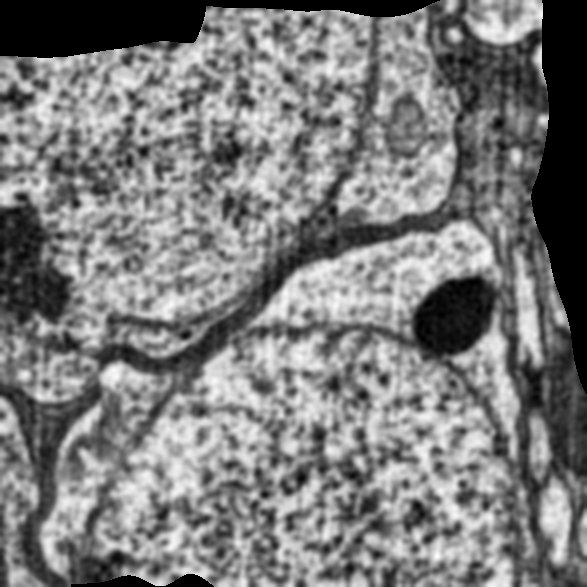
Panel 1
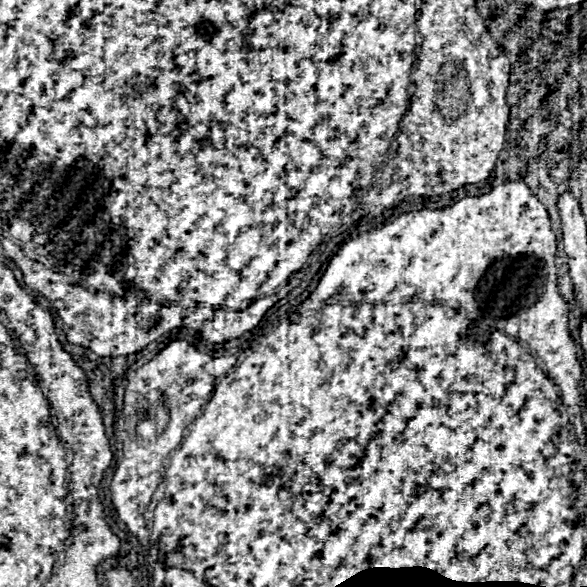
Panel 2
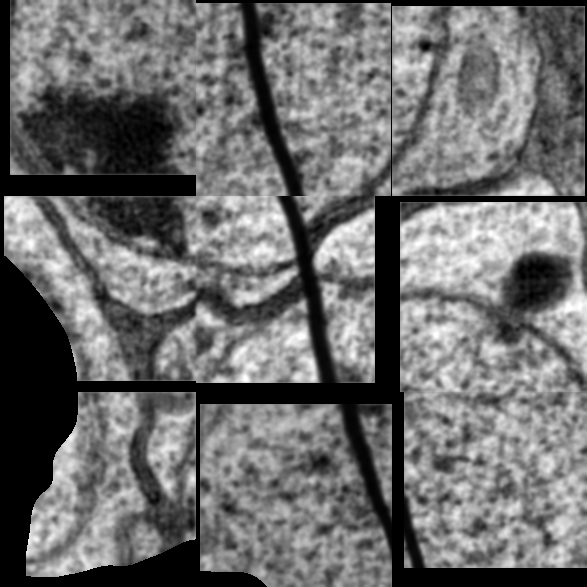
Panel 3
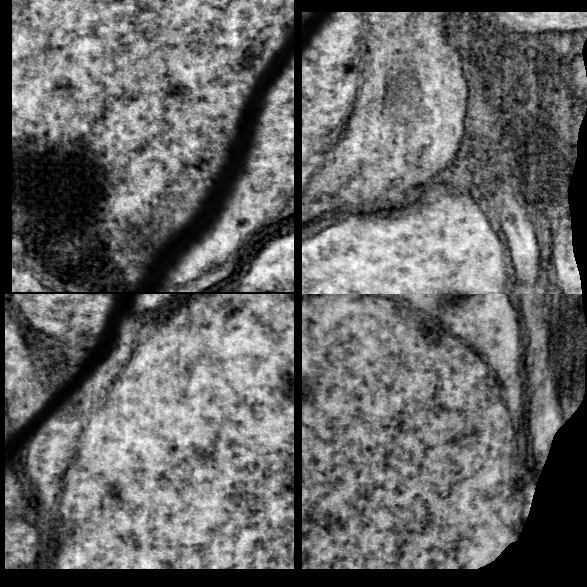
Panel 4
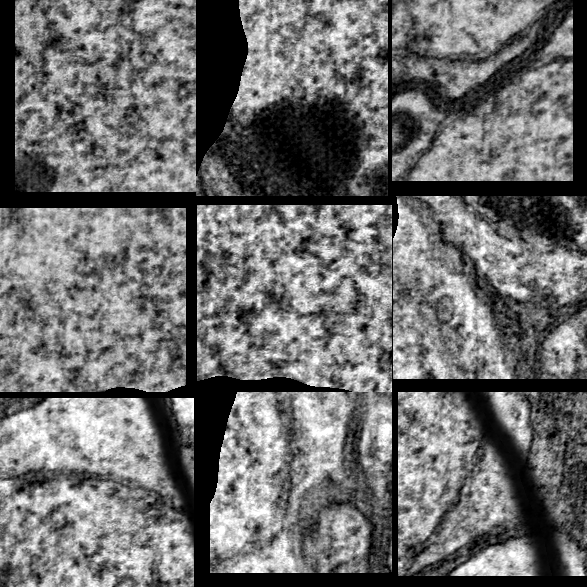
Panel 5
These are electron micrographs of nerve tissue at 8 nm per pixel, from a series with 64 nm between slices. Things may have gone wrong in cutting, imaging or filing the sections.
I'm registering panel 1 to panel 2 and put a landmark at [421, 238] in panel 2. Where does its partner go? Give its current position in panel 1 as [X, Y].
[367, 264]

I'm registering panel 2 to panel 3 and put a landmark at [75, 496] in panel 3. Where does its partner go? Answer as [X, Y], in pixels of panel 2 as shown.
[43, 538]

